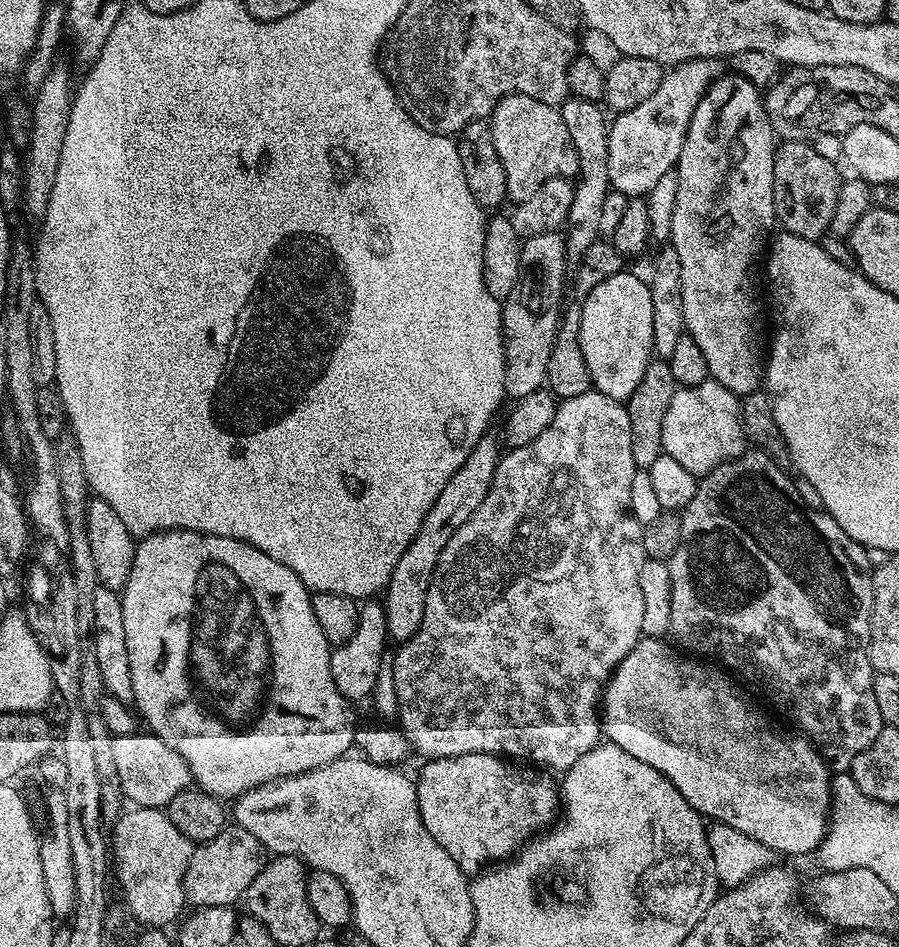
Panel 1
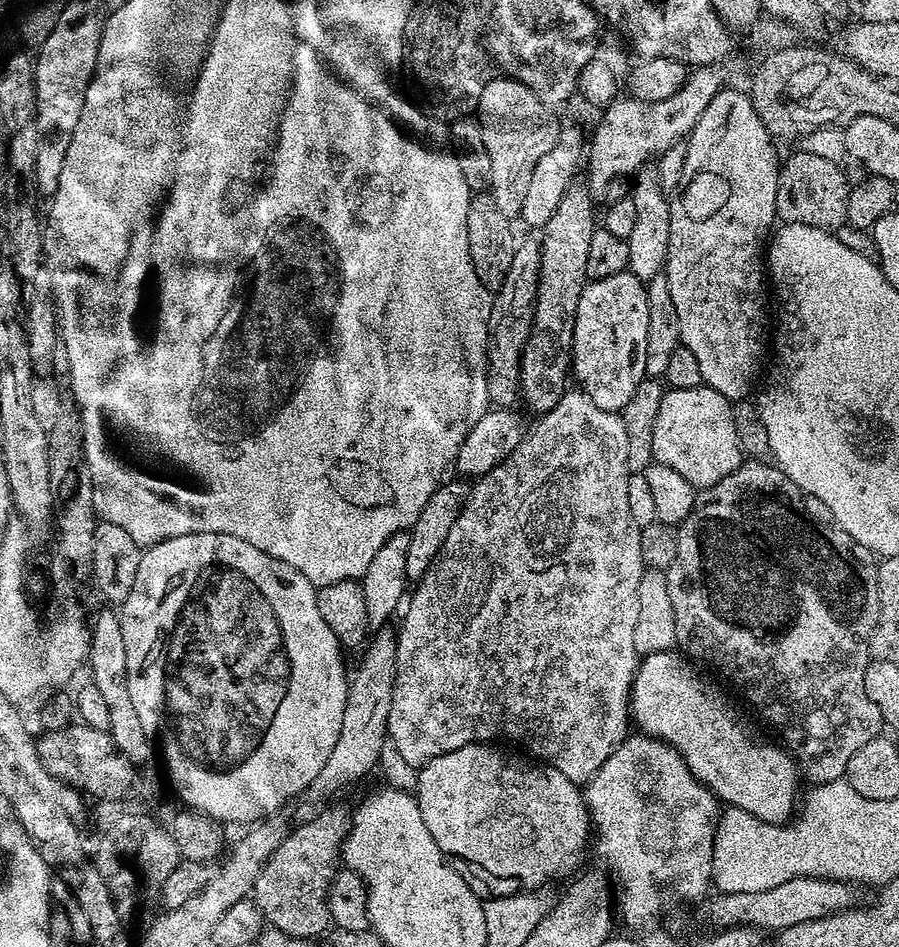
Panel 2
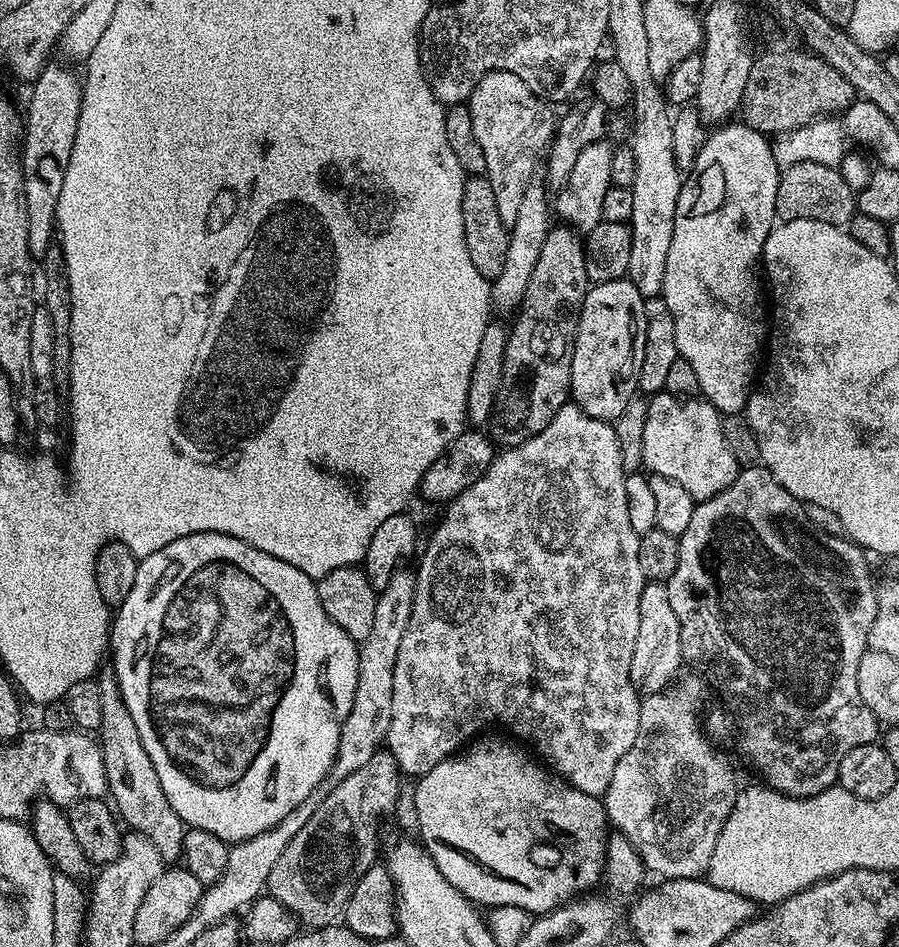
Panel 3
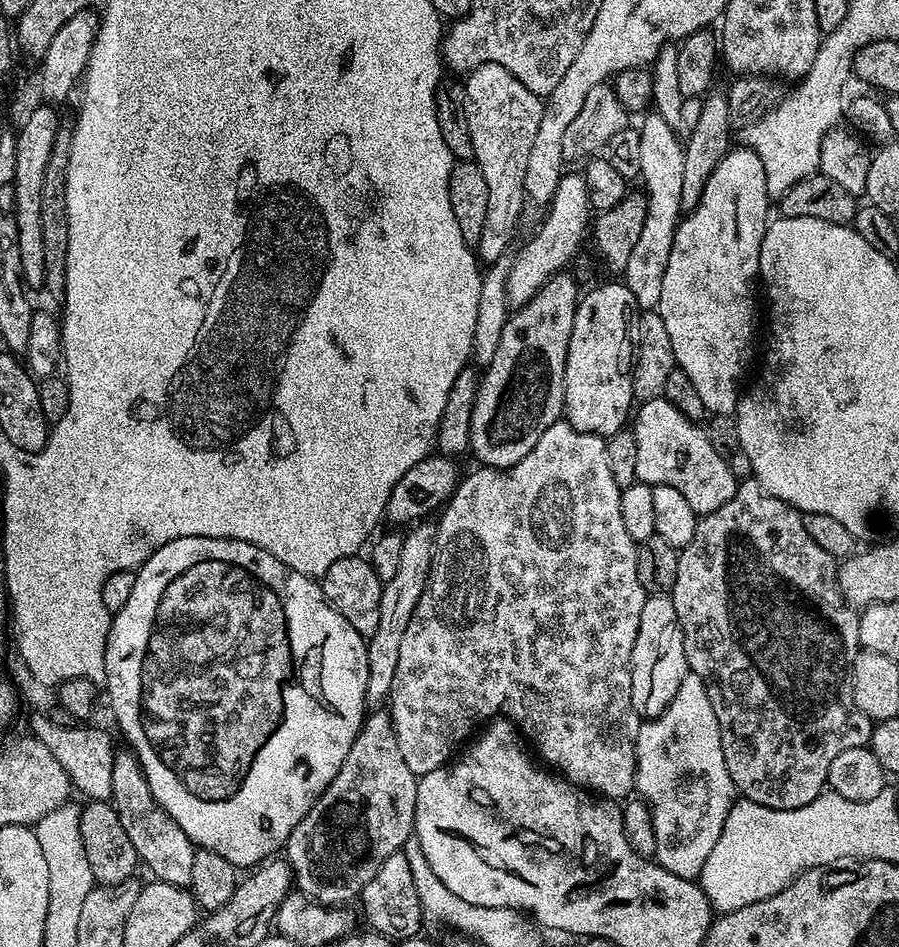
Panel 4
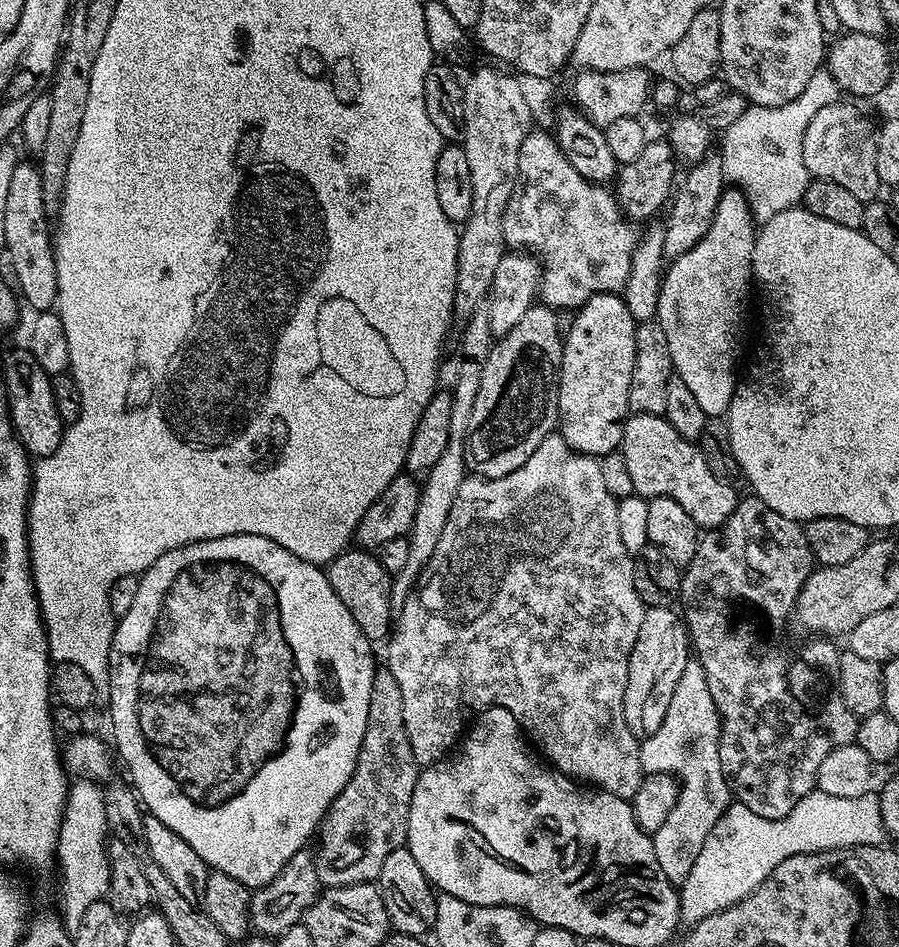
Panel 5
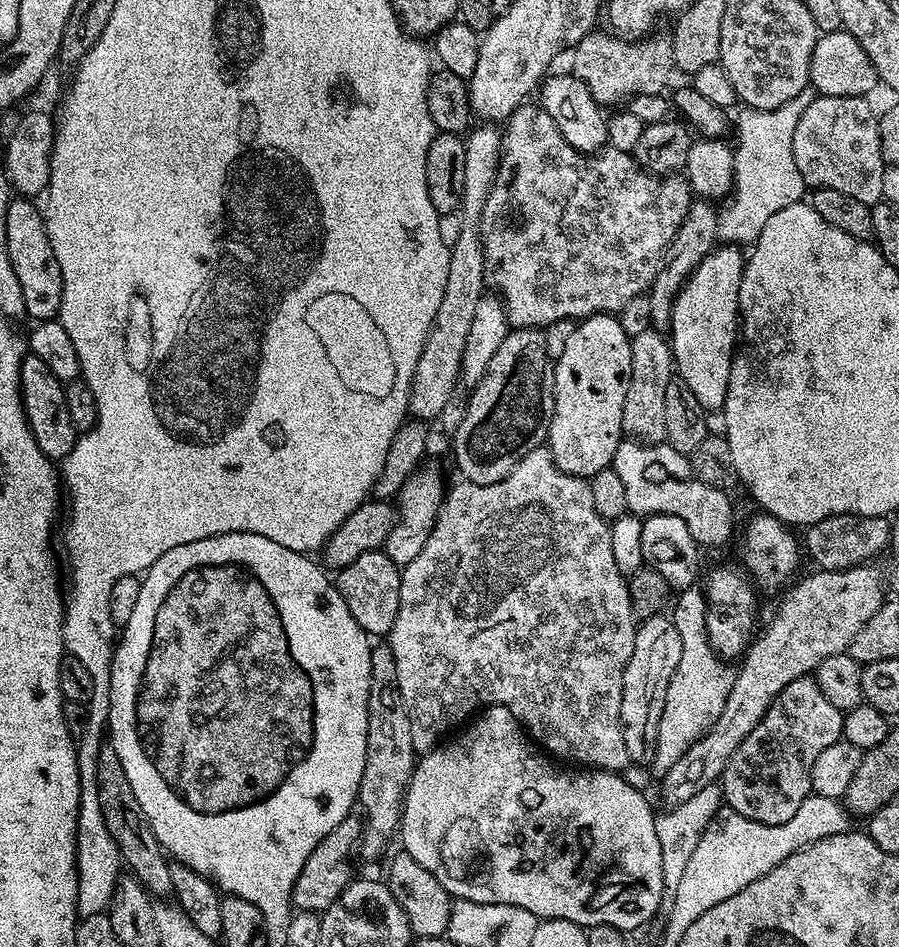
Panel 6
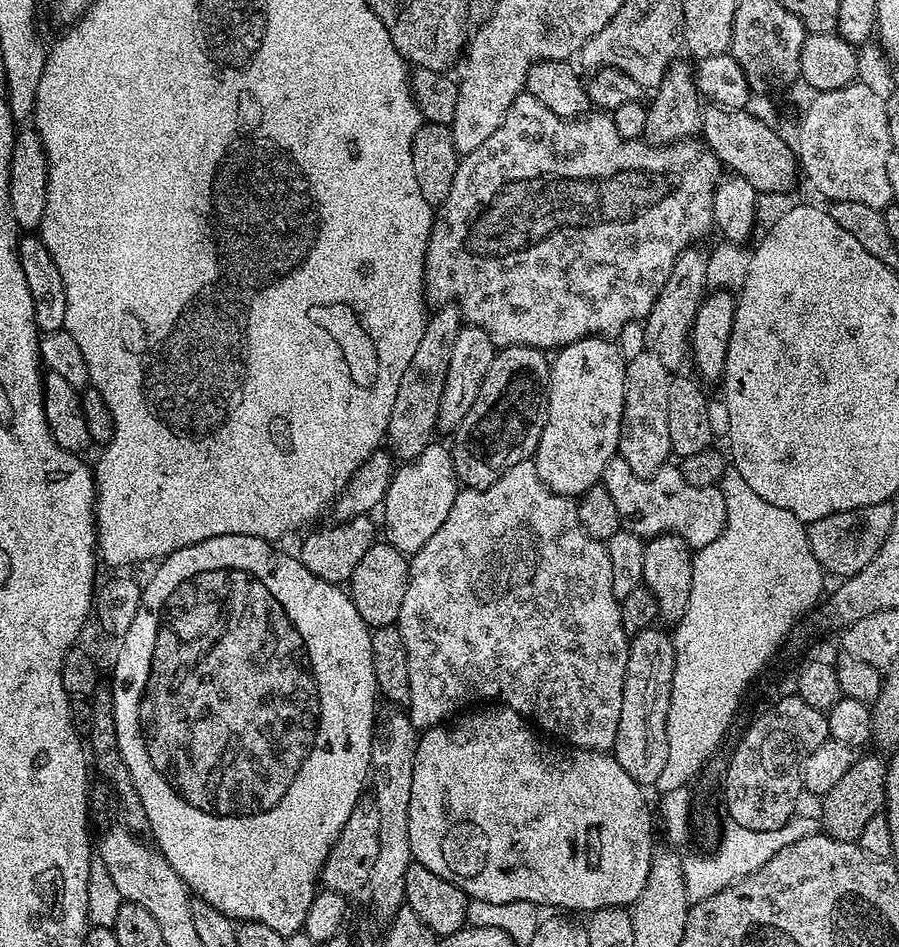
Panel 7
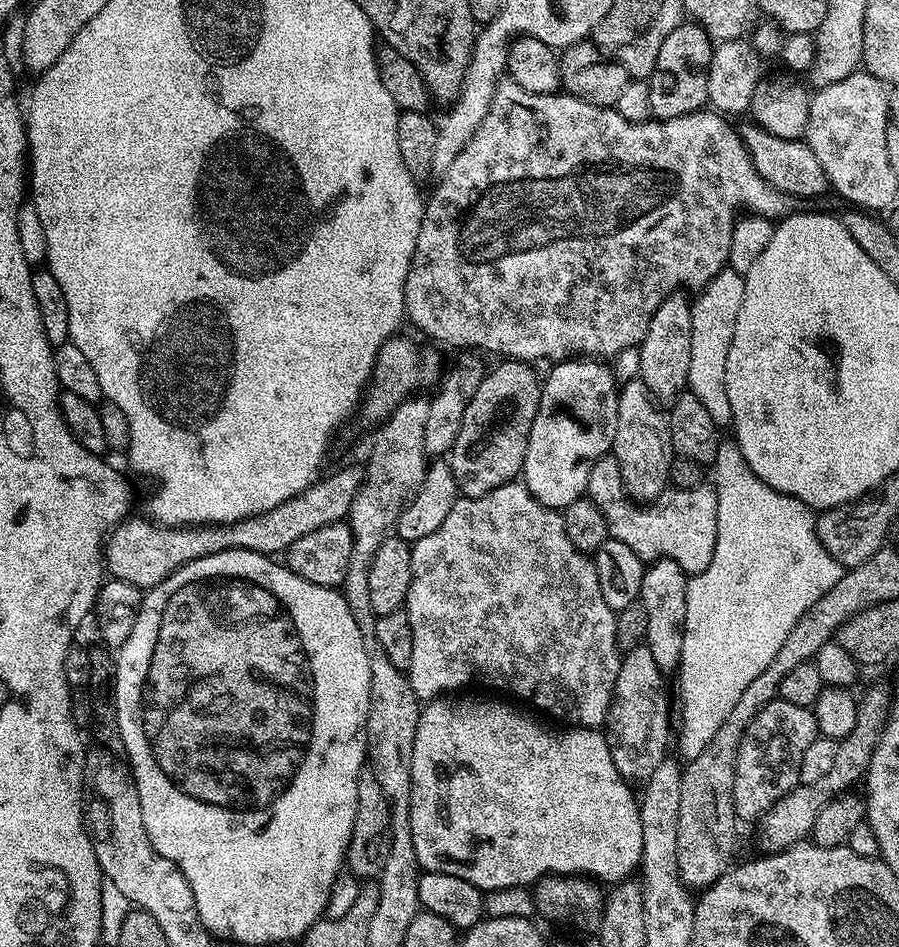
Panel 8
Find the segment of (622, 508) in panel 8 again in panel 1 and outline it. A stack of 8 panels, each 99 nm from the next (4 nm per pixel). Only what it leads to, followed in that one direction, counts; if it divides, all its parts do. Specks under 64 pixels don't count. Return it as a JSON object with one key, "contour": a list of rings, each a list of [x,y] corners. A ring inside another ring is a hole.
{"contour":[[[711,378],[698,386],[677,387],[662,422],[663,455],[675,458],[698,478],[713,472],[728,460],[737,460],[746,450],[744,427],[740,421],[740,401],[741,397]]]}

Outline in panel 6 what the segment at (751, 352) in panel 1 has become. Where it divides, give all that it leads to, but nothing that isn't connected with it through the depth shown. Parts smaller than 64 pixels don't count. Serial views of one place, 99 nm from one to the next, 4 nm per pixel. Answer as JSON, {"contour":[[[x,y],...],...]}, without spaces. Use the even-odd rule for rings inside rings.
{"contour":[[[717,246],[690,274],[672,307],[670,343],[675,375],[698,398],[705,413],[723,409],[732,357],[738,348],[740,279],[746,256],[739,247]]]}

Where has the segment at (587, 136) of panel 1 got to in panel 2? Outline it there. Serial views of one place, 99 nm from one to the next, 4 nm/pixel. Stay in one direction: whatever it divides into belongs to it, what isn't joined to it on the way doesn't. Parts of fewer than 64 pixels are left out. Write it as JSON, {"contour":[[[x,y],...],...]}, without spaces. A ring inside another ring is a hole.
{"contour":[[[572,183],[566,194],[562,194],[562,202],[558,202],[558,210],[554,210],[550,222],[546,222],[546,226],[542,229],[540,240],[542,266],[538,298],[532,333],[522,354],[520,371],[520,395],[522,404],[525,404],[523,407],[529,413],[532,411],[536,412],[535,414],[543,414],[558,406],[570,384],[578,298],[582,298],[582,290],[589,281],[586,257],[590,250],[590,237],[594,235],[594,230],[598,226],[598,208],[596,212],[596,204],[592,199],[594,193],[587,183]]]}

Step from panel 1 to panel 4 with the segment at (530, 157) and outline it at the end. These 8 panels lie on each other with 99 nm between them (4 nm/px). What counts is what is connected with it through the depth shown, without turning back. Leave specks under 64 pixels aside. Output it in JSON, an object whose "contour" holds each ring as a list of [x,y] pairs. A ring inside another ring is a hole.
{"contour":[[[483,64],[477,68],[473,68],[467,73],[466,79],[463,81],[466,90],[466,122],[470,126],[470,138],[472,139],[472,160],[482,170],[482,178],[486,178],[486,195],[490,197],[486,201],[486,222],[484,229],[480,235],[480,241],[474,245],[475,251],[478,253],[479,259],[485,265],[491,266],[501,259],[500,256],[508,248],[508,243],[512,240],[512,235],[516,232],[516,223],[520,220],[520,211],[526,208],[526,197],[524,195],[524,183],[526,182],[526,162],[530,158],[530,145],[534,142],[534,134],[538,134],[538,122],[542,122],[542,110],[544,109],[544,100],[536,96],[526,86],[522,86],[522,82],[518,82],[518,78],[514,78],[514,74],[510,74],[510,70],[506,70],[497,64]]]}

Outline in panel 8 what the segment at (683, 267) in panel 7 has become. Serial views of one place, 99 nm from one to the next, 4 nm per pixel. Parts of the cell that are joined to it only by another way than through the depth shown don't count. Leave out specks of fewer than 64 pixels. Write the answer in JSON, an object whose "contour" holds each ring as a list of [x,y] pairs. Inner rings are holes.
{"contour":[[[677,290],[666,297],[648,323],[648,332],[640,341],[640,375],[652,395],[660,402],[671,402],[688,388],[690,346],[692,345],[692,310],[690,300]]]}

